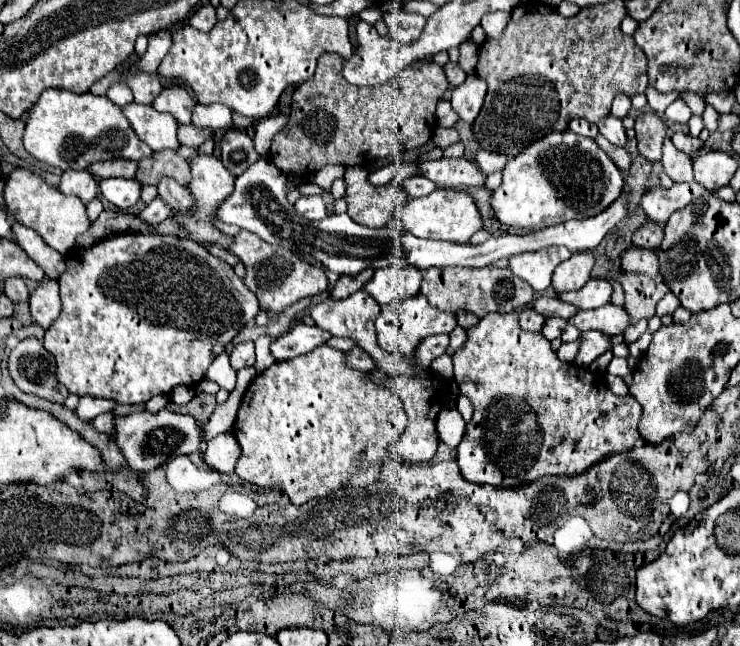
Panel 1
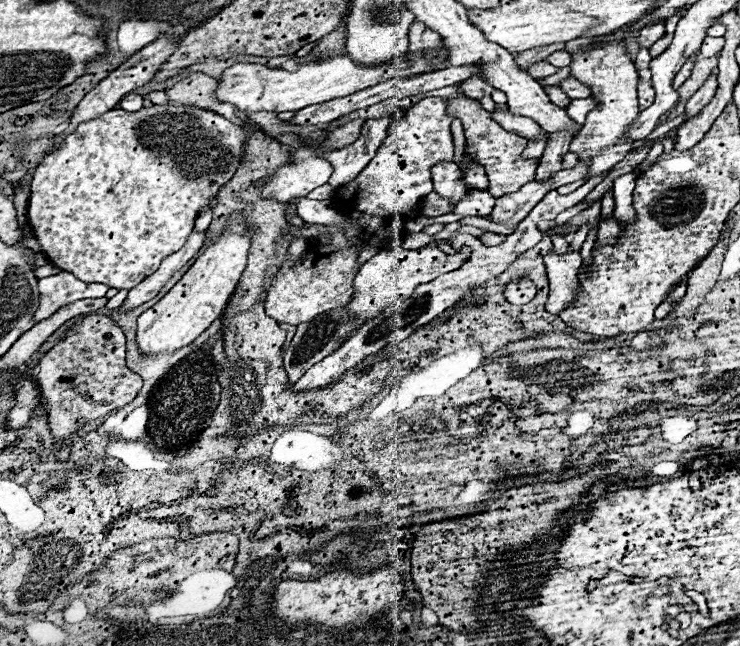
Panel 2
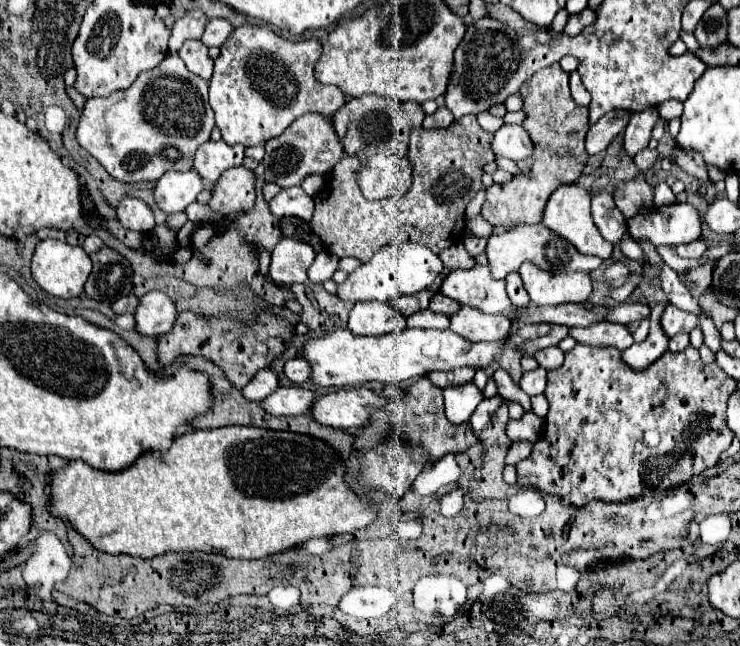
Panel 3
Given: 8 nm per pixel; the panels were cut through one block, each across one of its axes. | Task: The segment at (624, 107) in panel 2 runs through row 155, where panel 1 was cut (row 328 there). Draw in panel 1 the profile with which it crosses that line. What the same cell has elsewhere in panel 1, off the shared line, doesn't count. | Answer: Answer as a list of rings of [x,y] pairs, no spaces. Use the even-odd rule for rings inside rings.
[[[606,304],[602,308],[596,310],[580,310],[576,316],[572,316],[568,320],[572,326],[576,326],[580,332],[588,332],[588,330],[600,330],[604,334],[616,336],[622,334],[628,326],[630,326],[630,316],[628,312],[624,312],[622,306],[614,306],[614,304]]]

